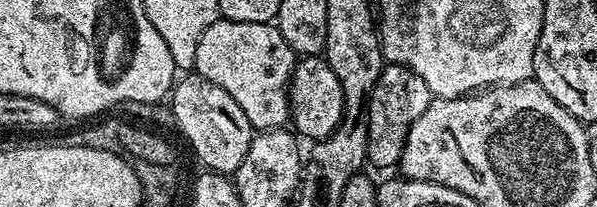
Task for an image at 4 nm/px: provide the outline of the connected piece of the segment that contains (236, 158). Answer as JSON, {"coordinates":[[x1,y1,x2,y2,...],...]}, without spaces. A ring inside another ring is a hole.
{"coordinates":[[181,77,170,91,172,118,177,128,184,133,185,140,192,145,201,167,227,176,235,175,252,143,252,122,246,112,238,108,230,92,218,88,218,84,210,84,210,80,205,78,191,77]]}

